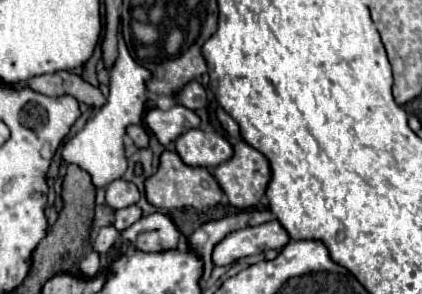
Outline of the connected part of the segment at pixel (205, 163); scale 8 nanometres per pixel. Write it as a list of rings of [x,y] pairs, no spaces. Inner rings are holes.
[[[188,130],[176,140],[176,152],[190,166],[214,168],[232,156],[232,146],[216,132]]]

